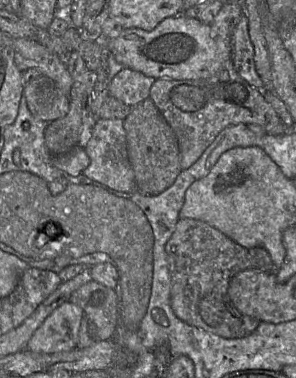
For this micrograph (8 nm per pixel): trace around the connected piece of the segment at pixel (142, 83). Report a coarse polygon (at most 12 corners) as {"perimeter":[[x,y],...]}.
{"perimeter":[[124,67],[108,93],[134,107],[149,97],[156,79]]}

